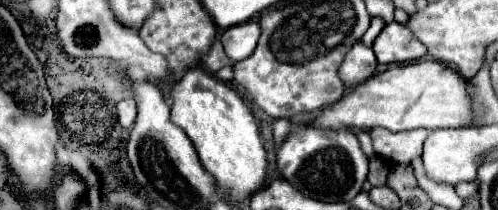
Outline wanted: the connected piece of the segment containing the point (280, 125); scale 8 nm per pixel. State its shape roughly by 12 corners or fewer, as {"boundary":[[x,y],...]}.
{"boundary":[[276,118],[274,140],[276,146],[286,140],[290,134],[292,124],[286,118]]}

